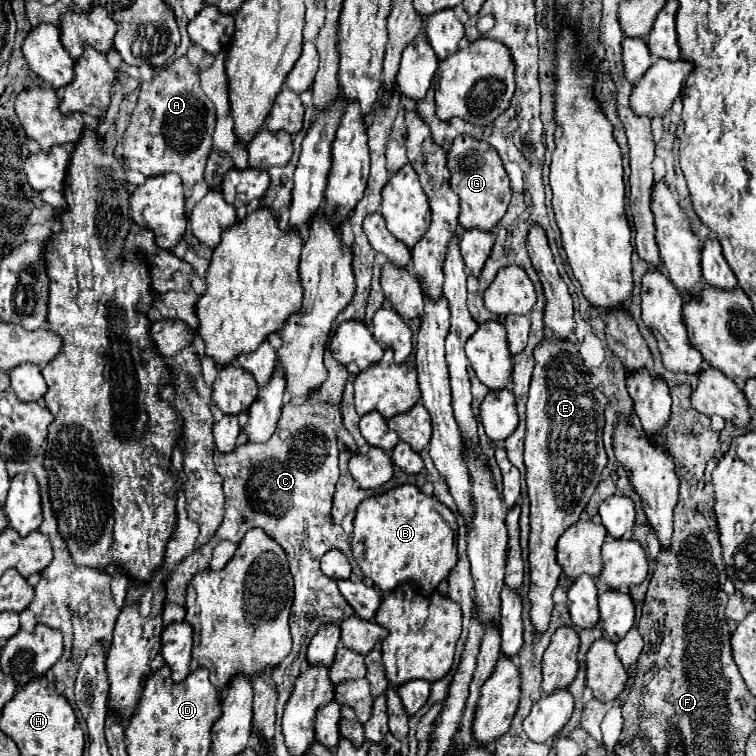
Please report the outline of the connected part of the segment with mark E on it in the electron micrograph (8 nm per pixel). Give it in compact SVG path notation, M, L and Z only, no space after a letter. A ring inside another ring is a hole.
M533 224L527 236L527 252L533 268L543 284L547 298L545 326L553 330L557 338L543 338L535 350L535 368L527 400L527 432L525 432L525 466L527 466L527 490L531 498L531 536L529 536L529 562L531 562L531 622L541 634L549 626L553 600L551 594L559 582L561 566L557 564L557 540L559 536L579 520L587 508L591 494L595 492L601 472L607 464L603 446L605 426L605 394L591 382L591 372L585 368L577 342L567 338L575 328L573 300L567 284L561 280L553 254L547 242L545 230Z

